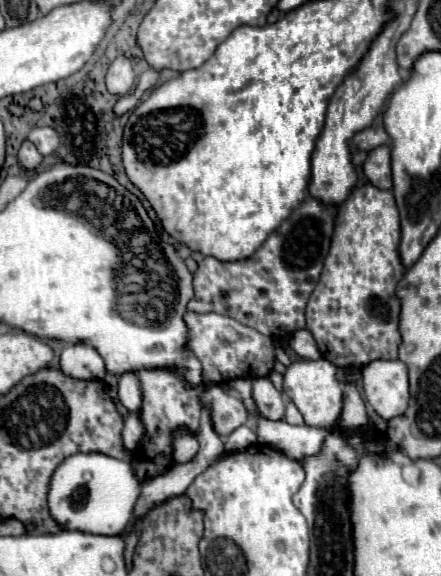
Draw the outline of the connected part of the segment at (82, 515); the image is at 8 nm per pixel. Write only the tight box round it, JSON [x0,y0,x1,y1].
[48,454,142,534]

